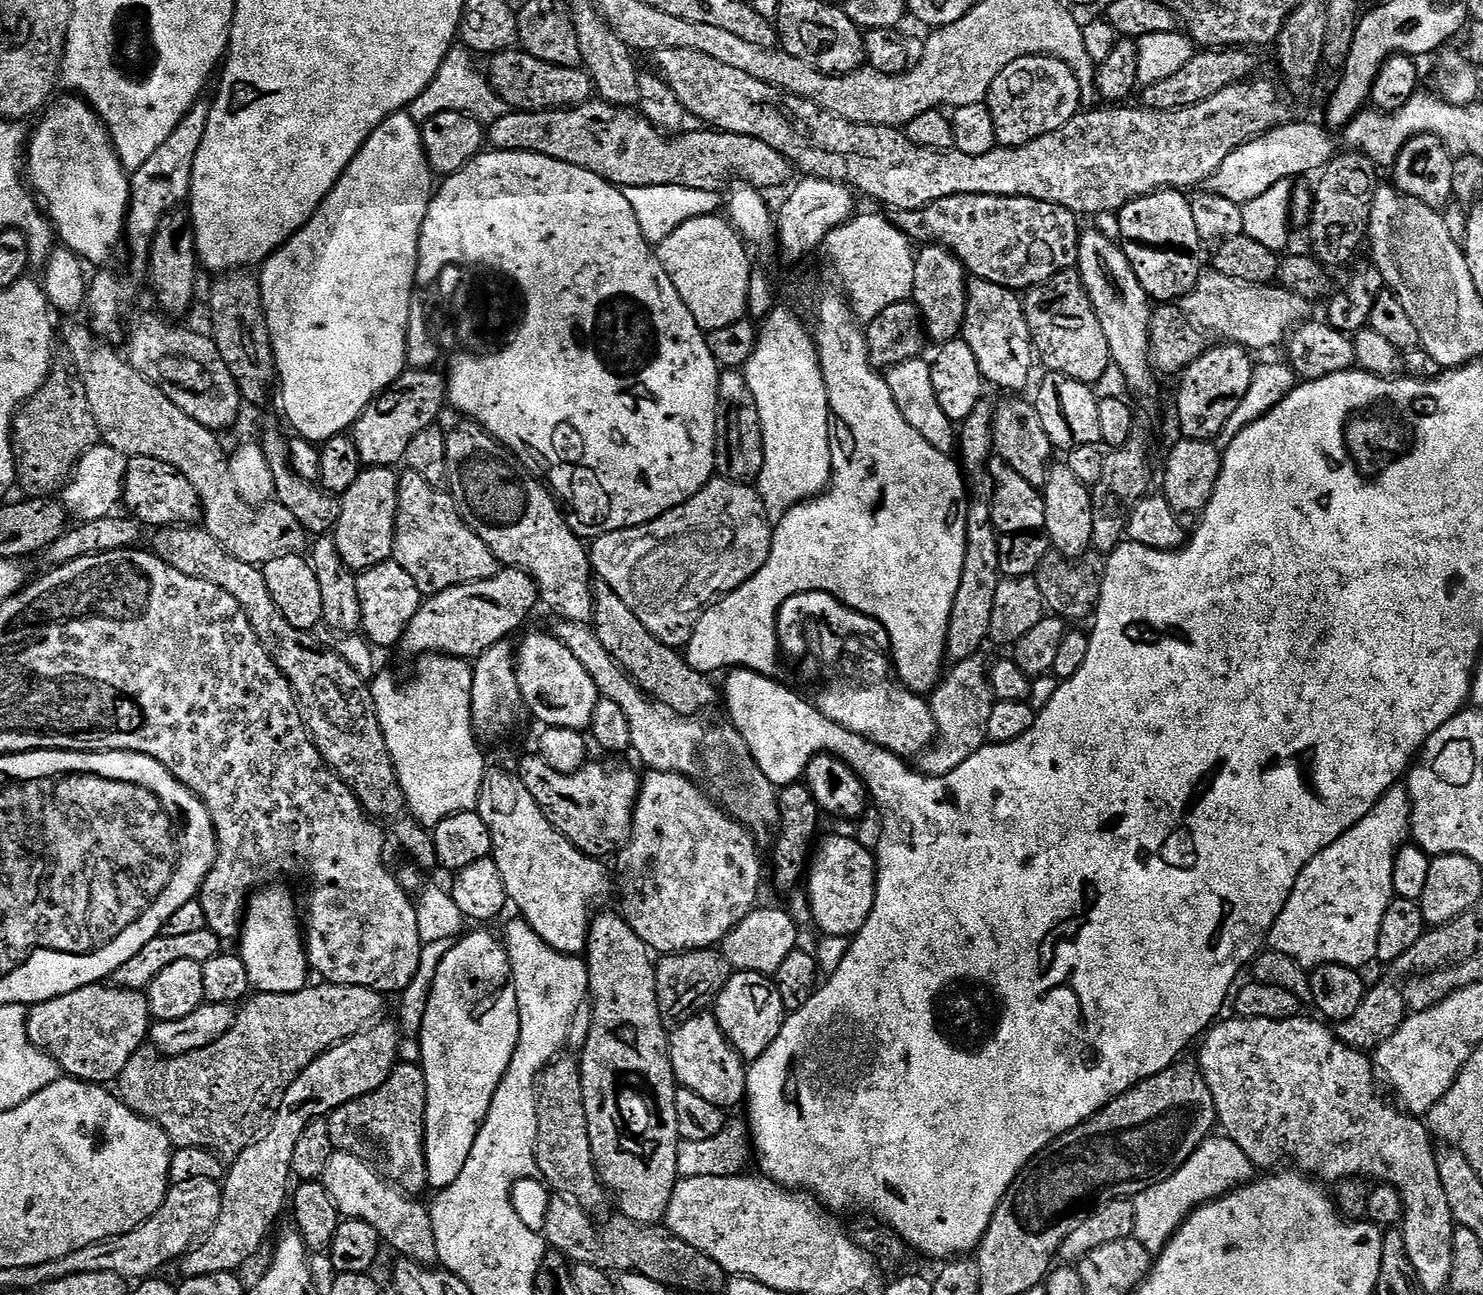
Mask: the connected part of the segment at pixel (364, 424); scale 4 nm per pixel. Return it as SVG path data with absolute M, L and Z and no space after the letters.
M406 370L391 386L384 389L379 396L375 396L362 410L356 423L350 429L352 441L358 446L361 465L370 468L391 468L399 465L406 454L406 446L422 434L422 430L433 427L440 416L440 411L446 408L446 380L439 376L436 370Z

